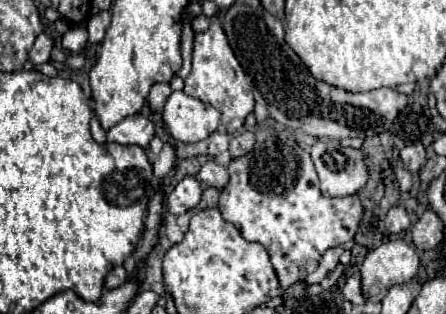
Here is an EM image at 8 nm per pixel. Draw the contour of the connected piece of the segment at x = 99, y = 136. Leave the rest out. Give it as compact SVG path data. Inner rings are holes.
M96 115L91 119L90 130L92 137L99 144L105 144L107 142L106 132L100 126L100 122Z

